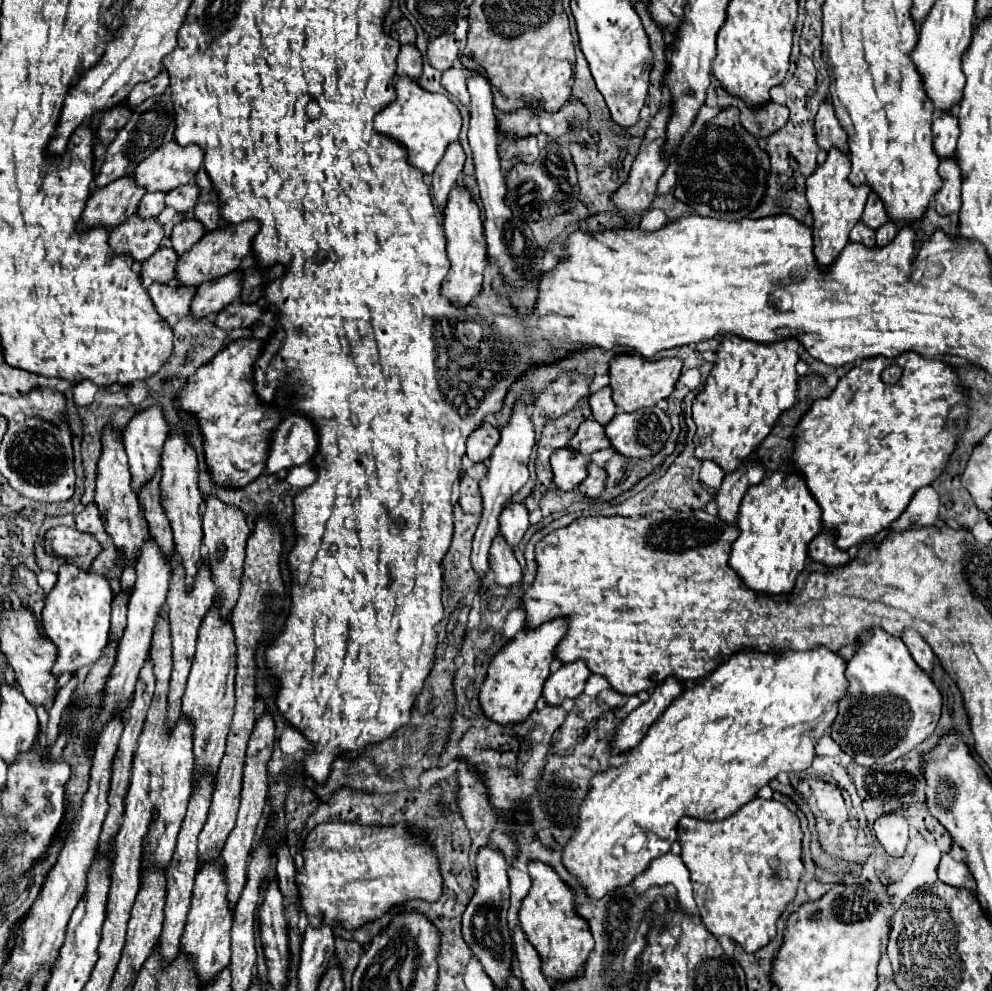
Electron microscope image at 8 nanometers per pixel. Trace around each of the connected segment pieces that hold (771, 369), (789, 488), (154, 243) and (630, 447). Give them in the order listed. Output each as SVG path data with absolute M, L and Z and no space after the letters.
M727 335L721 337L717 347L717 361L705 381L703 391L693 399L693 421L697 425L697 433L693 437L695 443L695 457L711 459L719 463L727 473L735 471L769 435L777 417L795 403L797 391L797 373L795 365L799 361L799 341L777 341L771 345L759 345L757 341L747 341L743 337Z
M777 471L759 485L753 485L741 501L737 529L739 537L733 543L729 565L735 569L735 573L739 573L741 581L745 581L749 589L759 593L789 595L797 575L805 567L807 545L811 561L823 563L827 567L839 567L849 561L847 551L835 547L835 535L831 531L821 533L821 509L813 501L803 477L799 477L796 471Z
M129 217L123 225L109 231L109 245L115 255L129 255L135 261L151 257L163 239L163 227L157 219Z
M659 407L639 409L635 413L619 411L609 425L605 435L611 447L631 459L653 457L659 453L671 433L671 421Z

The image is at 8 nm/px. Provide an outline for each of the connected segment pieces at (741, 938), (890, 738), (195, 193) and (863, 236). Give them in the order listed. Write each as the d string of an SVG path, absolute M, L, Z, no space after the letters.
M751 799L743 809L737 809L731 817L723 821L699 821L691 817L683 817L679 821L679 843L681 843L681 859L689 869L689 879L693 885L693 897L699 909L699 917L703 925L715 937L729 937L737 941L747 953L765 947L775 937L775 923L783 909L793 901L799 875L803 871L801 863L801 827L795 813L791 813L779 801Z
M869 629L869 639L863 641L853 657L847 661L847 693L839 699L839 717L835 717L831 725L831 739L853 757L857 765L871 767L871 765L885 765L899 757L903 757L907 751L923 743L937 727L937 721L941 717L941 693L933 685L933 681L925 675L933 669L933 651L931 647L919 637L915 631L903 631L903 637L891 637L889 633L883 633L883 629Z
M195 183L181 185L179 189L173 189L165 195L165 205L173 207L177 213L187 213L189 209L195 207L199 197L199 187Z
M861 221L853 227L851 231L851 241L853 243L863 243L865 247L873 247L875 245L875 231L865 227Z

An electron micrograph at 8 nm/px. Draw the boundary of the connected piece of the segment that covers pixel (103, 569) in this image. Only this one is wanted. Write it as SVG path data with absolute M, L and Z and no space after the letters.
M109 543L109 545L99 553L99 557L95 557L95 561L93 561L91 567L89 567L91 573L99 573L99 575L107 577L107 581L109 581L109 585L111 585L111 591L113 591L113 597L117 597L117 593L121 591L119 579L121 579L121 573L123 573L123 571L115 565L117 559L119 559L119 553L117 553L115 545Z

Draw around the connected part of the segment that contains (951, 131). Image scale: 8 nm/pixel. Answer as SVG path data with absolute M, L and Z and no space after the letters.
M939 113L933 121L933 145L939 159L949 159L955 155L957 137L959 137L957 119L951 113Z

